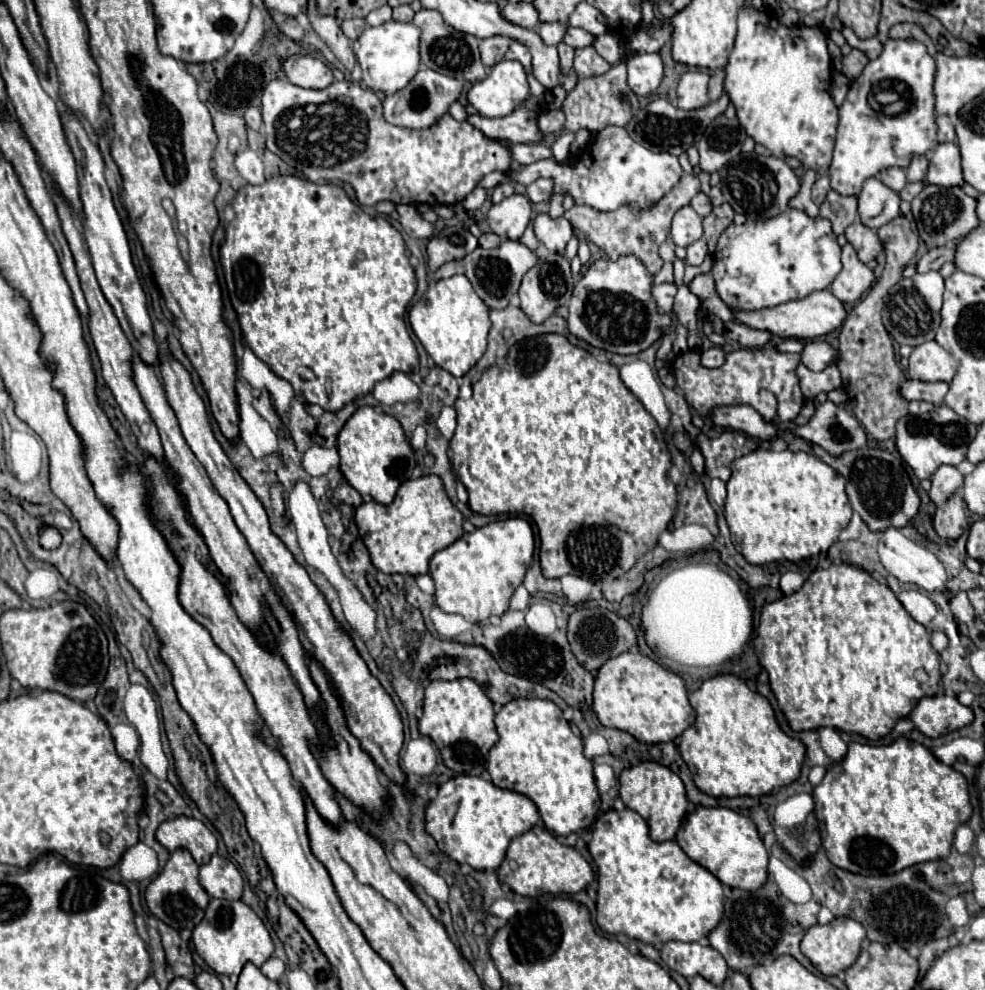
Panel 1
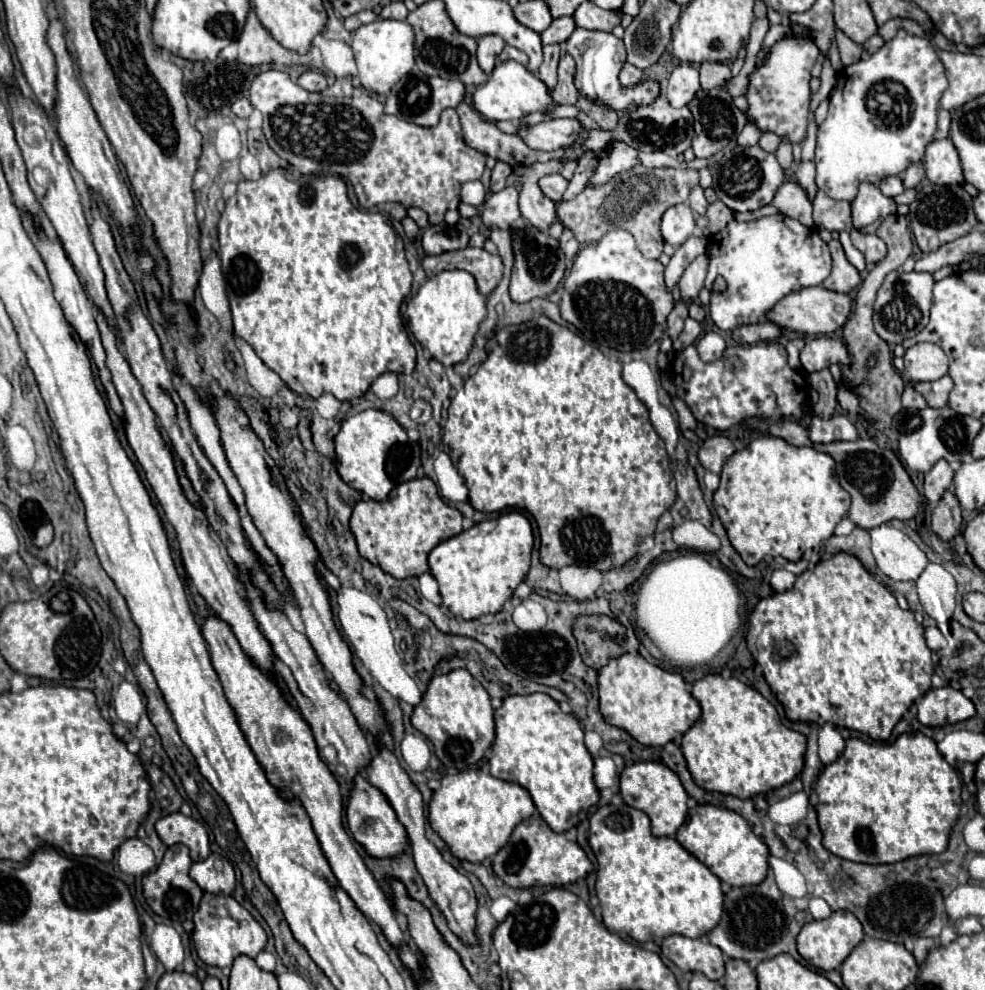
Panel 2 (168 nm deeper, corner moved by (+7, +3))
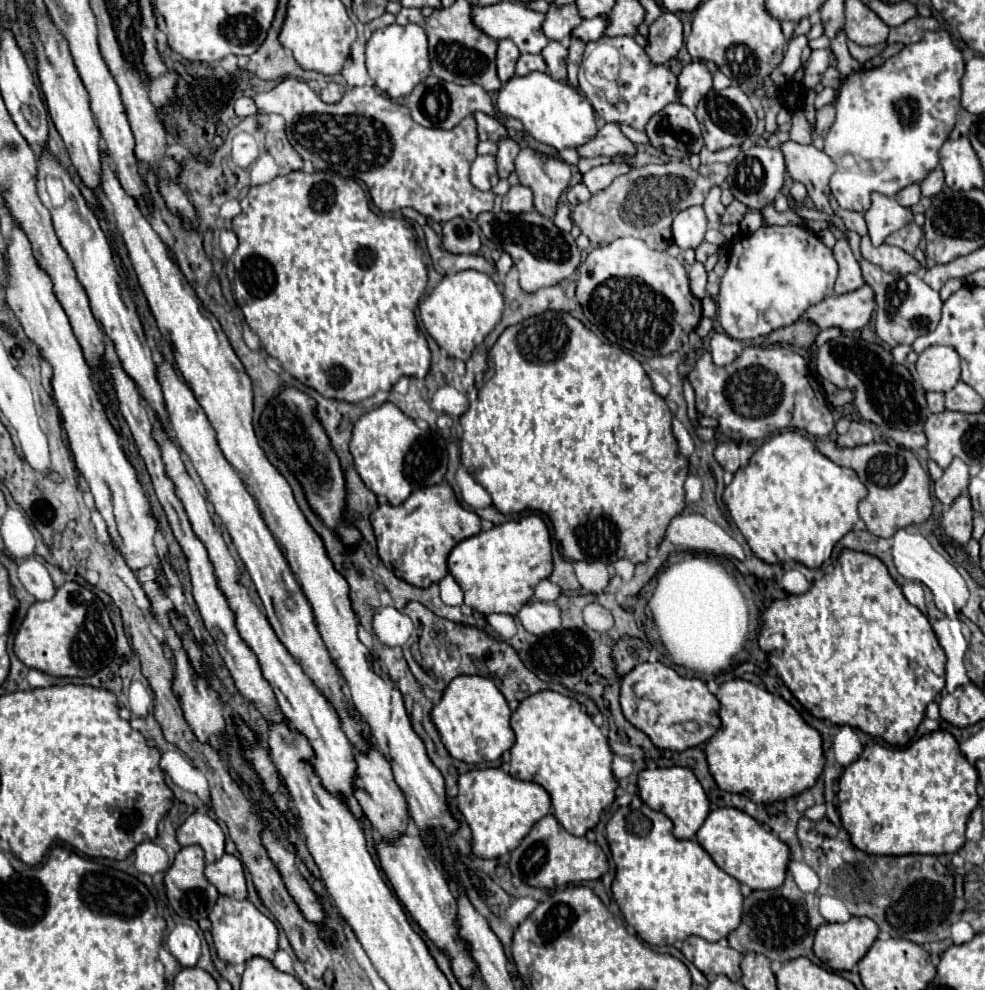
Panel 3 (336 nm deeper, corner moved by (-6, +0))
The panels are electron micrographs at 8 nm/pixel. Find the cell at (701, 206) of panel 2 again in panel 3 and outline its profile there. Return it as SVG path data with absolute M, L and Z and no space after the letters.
M712 187L712 191L706 195L704 211L706 211L706 217L708 217L710 227L716 227L716 225L720 223L720 217L722 217L724 211L726 211L726 207L724 207L722 201L720 201L720 187Z

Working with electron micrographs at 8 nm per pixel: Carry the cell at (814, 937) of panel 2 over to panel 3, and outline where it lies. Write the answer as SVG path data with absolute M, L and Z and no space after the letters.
M852 917L848 923L824 923L816 931L814 955L834 971L850 971L872 947L878 935L878 925L868 917Z

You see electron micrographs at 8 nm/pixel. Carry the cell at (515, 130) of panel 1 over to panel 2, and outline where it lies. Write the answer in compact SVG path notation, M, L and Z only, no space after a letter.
M561 118L561 120L551 120L551 122L541 122L541 124L527 124L523 120L515 122L517 126L517 136L529 146L537 150L555 150L555 148L565 148L575 144L579 140L583 128L575 118Z

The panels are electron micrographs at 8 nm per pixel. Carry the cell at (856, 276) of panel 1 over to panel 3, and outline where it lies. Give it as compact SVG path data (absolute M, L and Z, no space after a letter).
M840 239L836 241L834 245L834 257L838 261L838 267L840 267L840 273L838 273L838 279L836 279L836 285L834 285L834 291L838 295L842 293L850 293L850 291L856 291L864 285L864 279L862 279L862 271L850 251L850 245L846 239Z

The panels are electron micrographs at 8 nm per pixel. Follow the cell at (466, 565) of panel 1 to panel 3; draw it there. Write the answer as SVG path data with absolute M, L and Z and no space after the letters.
M526 515L518 521L494 525L490 531L480 531L478 535L460 541L448 557L448 569L464 591L464 605L472 607L480 615L508 613L516 617L522 605L526 605L534 595L534 587L552 573L552 541L548 527L538 515Z

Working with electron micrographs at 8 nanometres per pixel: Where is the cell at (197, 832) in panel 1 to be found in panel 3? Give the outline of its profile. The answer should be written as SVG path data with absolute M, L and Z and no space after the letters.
M192 813L178 829L178 843L200 845L206 853L206 863L214 863L224 855L224 831L206 813Z

